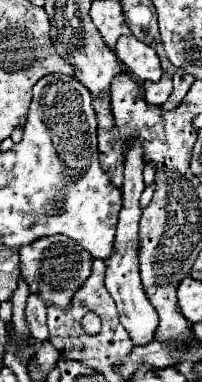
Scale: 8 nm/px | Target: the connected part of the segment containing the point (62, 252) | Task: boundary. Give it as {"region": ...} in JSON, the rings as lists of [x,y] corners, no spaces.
{"region":[[[61,234],[35,240],[33,244],[21,248],[19,256],[21,256],[21,276],[27,282],[29,292],[39,294],[45,306],[59,306],[59,308],[71,306],[75,292],[89,278],[93,264],[93,256],[89,256],[89,252],[81,248],[81,244]]]}

